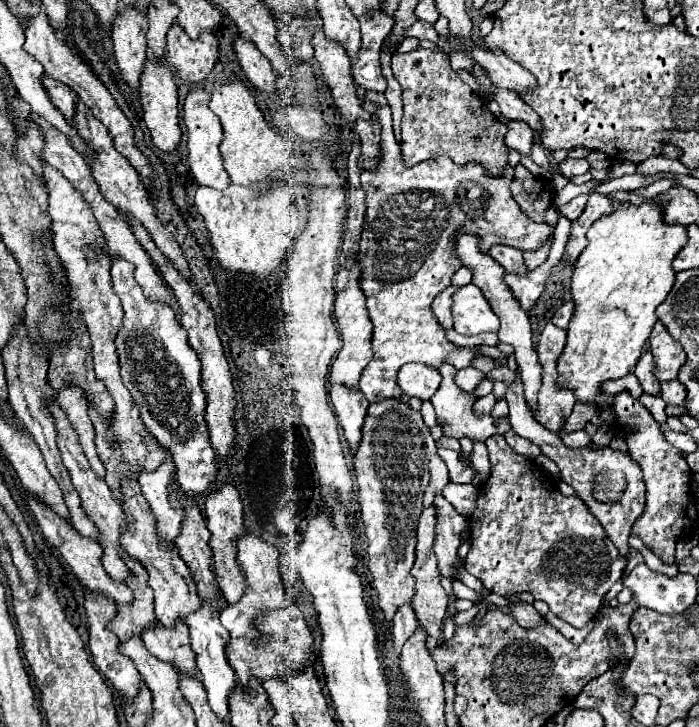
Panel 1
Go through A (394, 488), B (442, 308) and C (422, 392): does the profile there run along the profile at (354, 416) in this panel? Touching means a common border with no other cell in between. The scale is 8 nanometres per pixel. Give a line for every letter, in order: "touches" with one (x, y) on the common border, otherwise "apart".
A: touches (362, 428)
B: apart
C: apart

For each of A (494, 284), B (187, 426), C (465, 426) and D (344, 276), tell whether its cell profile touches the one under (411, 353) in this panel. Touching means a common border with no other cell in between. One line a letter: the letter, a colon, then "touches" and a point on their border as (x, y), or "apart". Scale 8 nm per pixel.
A: touches (455, 244)
B: apart
C: touches (446, 357)
D: touches (370, 321)

